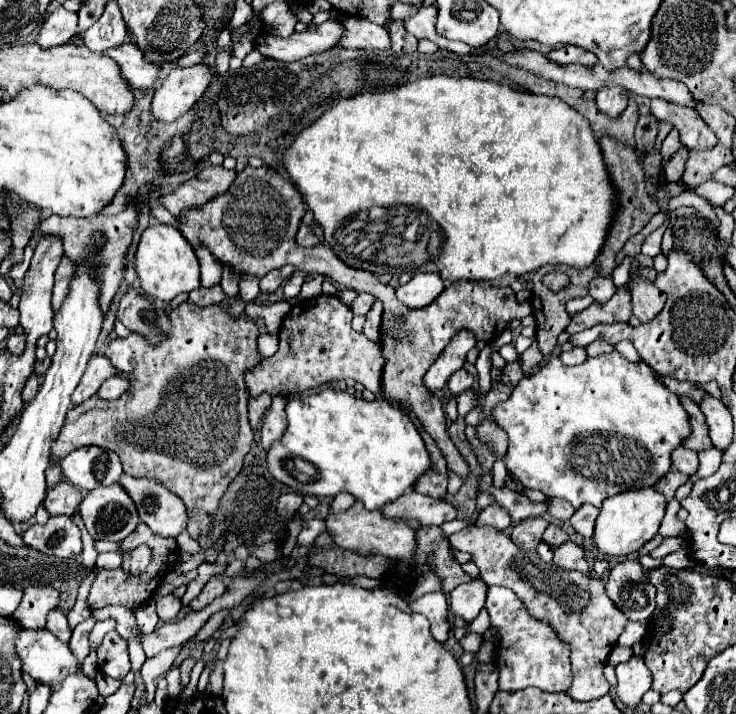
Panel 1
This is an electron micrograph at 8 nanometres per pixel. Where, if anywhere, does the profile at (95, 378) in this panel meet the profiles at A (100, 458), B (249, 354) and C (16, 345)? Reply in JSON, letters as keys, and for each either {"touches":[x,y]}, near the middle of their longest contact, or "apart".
{"A":"apart","B":{"touches":[111,362]},"C":"apart"}

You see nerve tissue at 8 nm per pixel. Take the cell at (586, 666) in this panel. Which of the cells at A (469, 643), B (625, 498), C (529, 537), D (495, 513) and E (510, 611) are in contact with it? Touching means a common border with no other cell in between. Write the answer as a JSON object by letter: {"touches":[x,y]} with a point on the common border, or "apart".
{"A":"apart","B":"apart","C":{"touches":[520,546]},"D":{"touches":[488,526]},"E":{"touches":[545,621]}}

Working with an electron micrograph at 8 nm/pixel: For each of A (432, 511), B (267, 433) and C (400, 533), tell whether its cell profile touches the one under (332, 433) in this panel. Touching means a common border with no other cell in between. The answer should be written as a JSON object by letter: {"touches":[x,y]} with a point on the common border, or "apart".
{"A":{"touches":[401,494]},"B":{"touches":[286,424]},"C":{"touches":[367,508]}}

